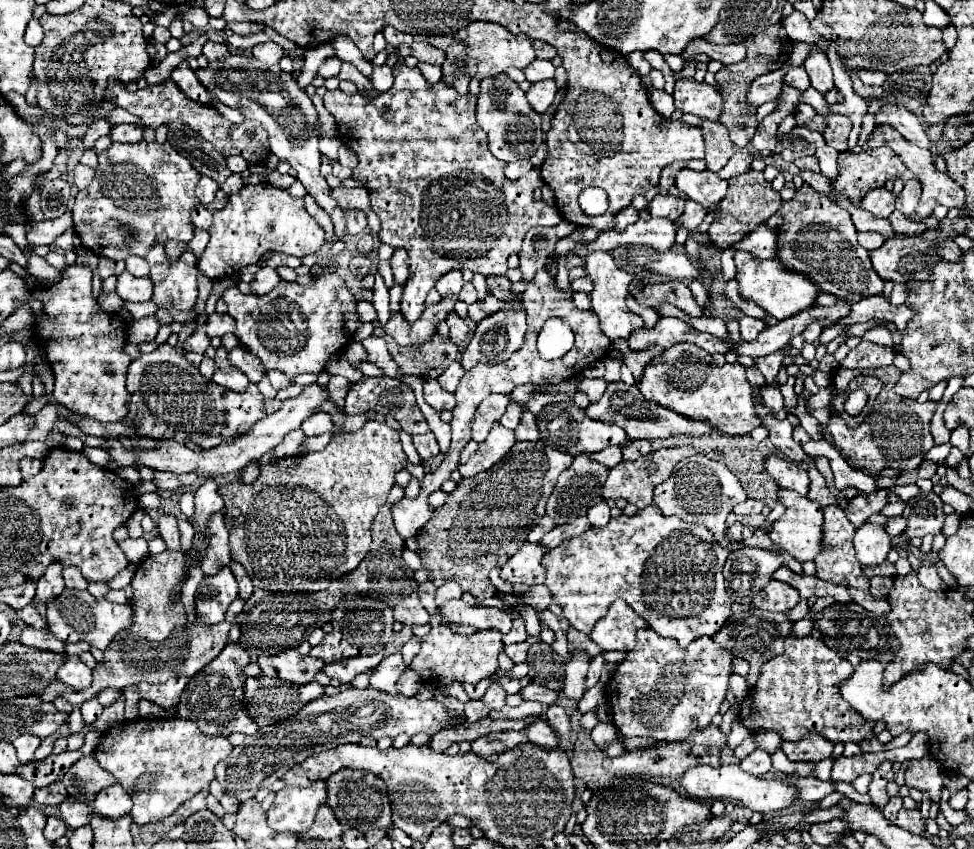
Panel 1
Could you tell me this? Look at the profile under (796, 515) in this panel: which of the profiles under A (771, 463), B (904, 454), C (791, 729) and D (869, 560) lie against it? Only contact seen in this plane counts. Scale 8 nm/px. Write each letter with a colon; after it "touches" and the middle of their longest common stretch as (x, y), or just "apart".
A: touches (794, 491)
B: apart
C: apart
D: apart

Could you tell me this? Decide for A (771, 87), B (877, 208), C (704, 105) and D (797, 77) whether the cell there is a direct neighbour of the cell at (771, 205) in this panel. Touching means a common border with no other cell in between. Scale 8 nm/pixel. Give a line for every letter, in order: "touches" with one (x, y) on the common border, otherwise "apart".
A: apart
B: apart
C: apart
D: apart

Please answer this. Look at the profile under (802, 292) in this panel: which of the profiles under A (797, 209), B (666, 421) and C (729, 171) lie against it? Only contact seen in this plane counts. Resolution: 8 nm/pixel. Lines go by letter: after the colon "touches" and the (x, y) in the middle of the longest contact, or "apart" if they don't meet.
A: touches (798, 273)
B: apart
C: apart

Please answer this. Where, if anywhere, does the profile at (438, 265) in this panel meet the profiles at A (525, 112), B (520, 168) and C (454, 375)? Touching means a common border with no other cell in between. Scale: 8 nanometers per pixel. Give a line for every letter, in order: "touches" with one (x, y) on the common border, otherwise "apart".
A: touches (482, 129)
B: touches (514, 179)
C: apart

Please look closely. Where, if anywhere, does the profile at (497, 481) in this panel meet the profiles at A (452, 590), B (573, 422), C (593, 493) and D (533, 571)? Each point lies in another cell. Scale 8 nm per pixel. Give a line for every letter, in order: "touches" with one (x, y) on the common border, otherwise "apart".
A: touches (454, 581)
B: touches (556, 448)
C: touches (555, 483)
D: touches (512, 554)

